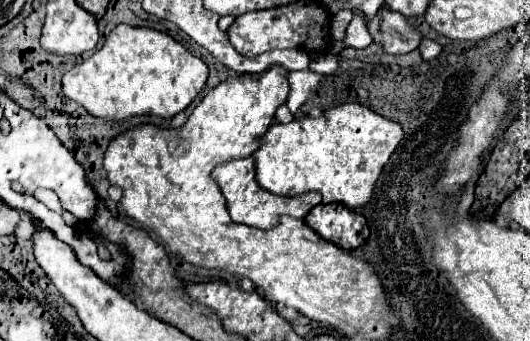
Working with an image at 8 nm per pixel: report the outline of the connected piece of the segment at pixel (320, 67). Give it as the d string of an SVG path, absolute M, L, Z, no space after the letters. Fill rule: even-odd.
M330 55L326 59L314 59L310 63L310 69L316 71L316 73L322 73L322 75L330 75L330 73L334 73L340 67L340 63L342 61L340 61L338 55Z

